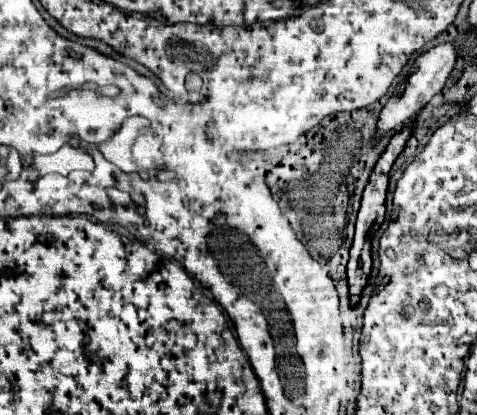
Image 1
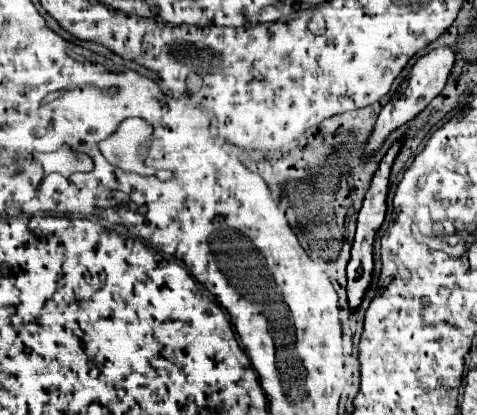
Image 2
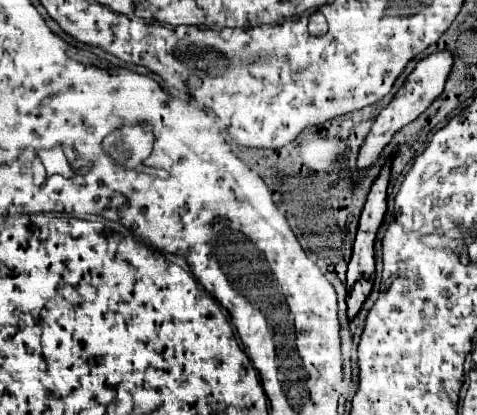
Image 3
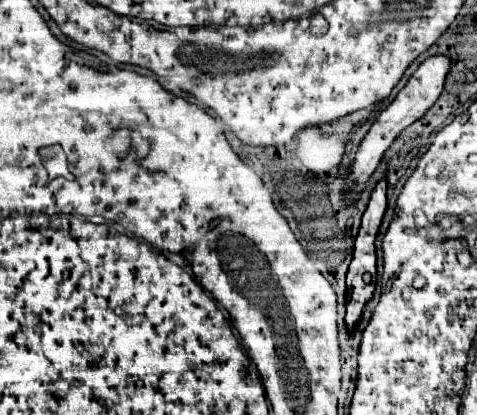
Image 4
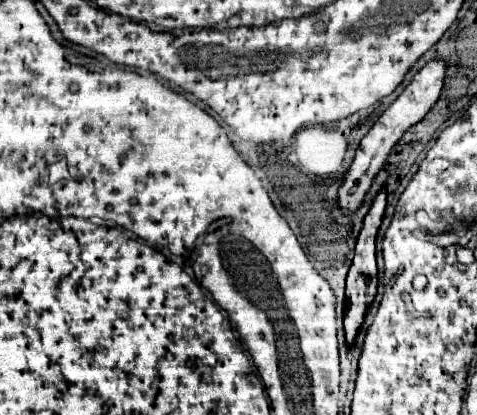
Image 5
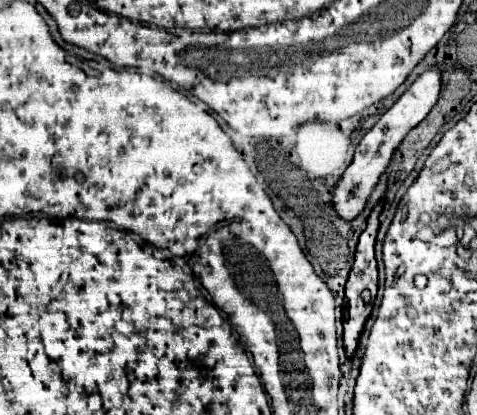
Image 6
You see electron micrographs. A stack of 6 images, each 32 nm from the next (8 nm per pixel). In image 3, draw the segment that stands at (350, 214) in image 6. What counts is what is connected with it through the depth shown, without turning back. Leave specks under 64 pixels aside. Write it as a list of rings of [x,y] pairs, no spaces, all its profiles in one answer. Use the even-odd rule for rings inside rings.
[[[438,50],[438,52],[432,52],[426,58],[418,60],[416,68],[412,70],[412,74],[406,80],[406,86],[402,86],[400,92],[396,92],[396,96],[392,98],[392,102],[378,114],[368,138],[364,140],[364,144],[360,148],[360,154],[358,154],[358,168],[360,170],[366,170],[368,166],[372,166],[376,162],[378,154],[382,152],[382,148],[394,136],[394,132],[398,132],[402,126],[416,120],[442,94],[446,78],[448,78],[448,74],[452,70],[452,62],[454,62],[454,58],[452,58],[452,54],[448,50]]]

